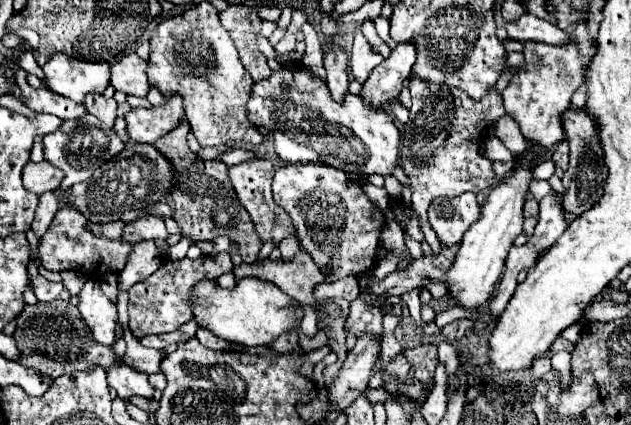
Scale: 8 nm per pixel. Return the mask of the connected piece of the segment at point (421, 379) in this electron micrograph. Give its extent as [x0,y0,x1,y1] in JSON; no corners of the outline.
[387,343,437,399]

